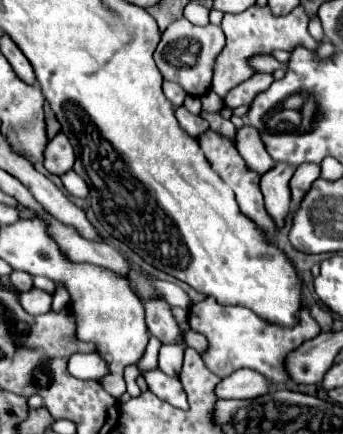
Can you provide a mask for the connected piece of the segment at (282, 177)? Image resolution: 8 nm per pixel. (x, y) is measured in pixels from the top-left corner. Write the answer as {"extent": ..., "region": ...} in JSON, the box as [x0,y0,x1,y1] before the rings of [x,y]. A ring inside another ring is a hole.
{"extent":[261,162,295,228],"region":[[[277,162],[269,172],[261,176],[261,192],[265,198],[265,208],[275,220],[277,228],[283,226],[283,218],[289,214],[289,204],[291,204],[289,180],[293,172],[295,172],[293,164]]]}

